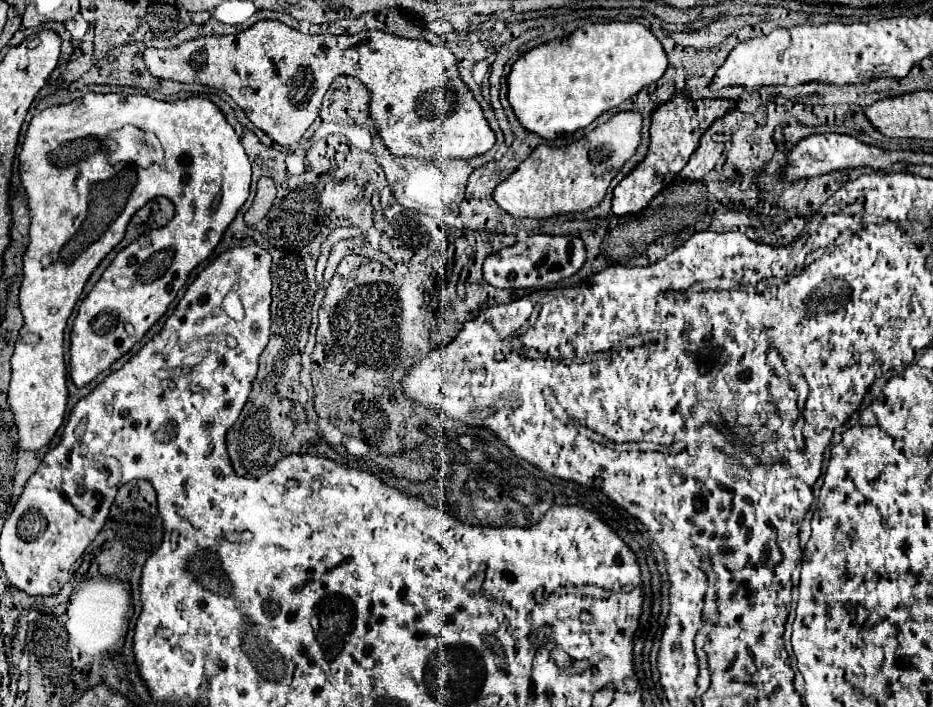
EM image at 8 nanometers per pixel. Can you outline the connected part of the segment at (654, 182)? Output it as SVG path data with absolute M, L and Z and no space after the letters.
M687 92L675 94L669 102L659 104L651 114L651 144L643 162L639 162L613 190L613 212L615 216L635 214L645 208L651 198L665 186L665 180L675 178L677 172L687 164L689 156L699 146L699 138L707 126L711 126L717 118L721 118L727 110L737 106L735 100L725 98L699 98L693 100Z

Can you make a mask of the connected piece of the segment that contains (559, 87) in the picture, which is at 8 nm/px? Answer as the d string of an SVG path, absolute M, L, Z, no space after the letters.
M607 22L587 24L565 38L557 38L531 48L511 68L507 78L507 100L521 122L521 126L545 140L555 140L561 134L573 134L579 128L589 126L603 112L629 100L635 92L647 84L659 80L667 70L667 56L661 42L637 22Z

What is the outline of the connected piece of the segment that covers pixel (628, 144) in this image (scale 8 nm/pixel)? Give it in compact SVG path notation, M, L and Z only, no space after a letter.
M617 112L605 124L573 142L571 146L553 148L537 146L517 170L503 180L493 200L499 208L515 218L549 218L553 214L583 212L599 206L605 192L627 158L633 156L641 140L641 116L637 112Z

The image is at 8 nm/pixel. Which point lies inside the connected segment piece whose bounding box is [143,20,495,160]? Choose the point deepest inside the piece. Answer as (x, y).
(421, 108)

